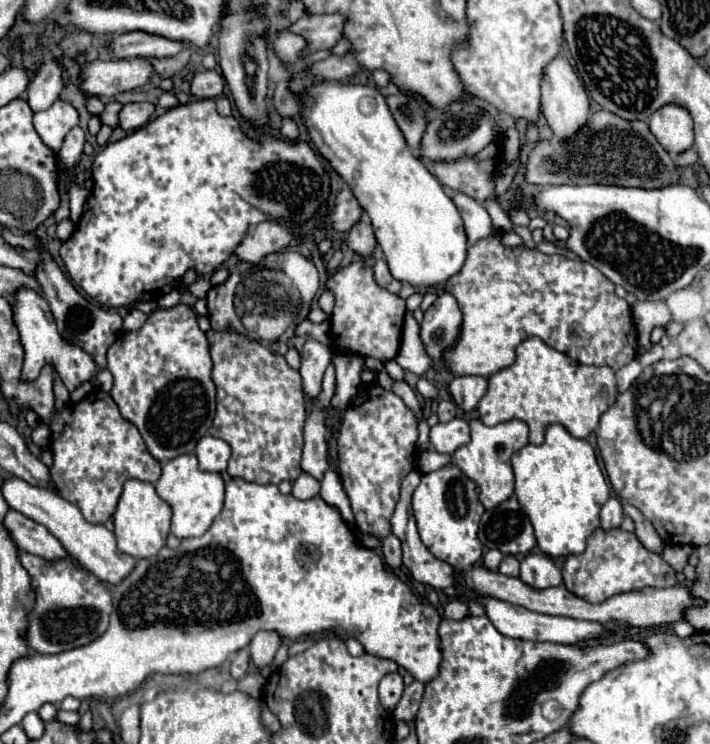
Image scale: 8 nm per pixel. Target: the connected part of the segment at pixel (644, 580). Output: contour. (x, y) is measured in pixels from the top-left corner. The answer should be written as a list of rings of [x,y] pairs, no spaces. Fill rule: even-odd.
[[[622,528],[594,530],[586,542],[586,552],[568,556],[562,574],[564,574],[564,586],[572,590],[572,594],[588,602],[604,602],[618,592],[640,590],[646,586],[668,588],[678,584],[674,568],[668,562],[664,562],[660,554],[646,550],[636,538],[636,534],[624,532]]]

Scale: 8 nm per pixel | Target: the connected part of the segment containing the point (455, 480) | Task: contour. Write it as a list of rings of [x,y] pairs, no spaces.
[[[448,464],[436,472],[424,474],[412,494],[412,510],[424,546],[456,570],[468,570],[482,558],[482,544],[476,536],[484,506],[478,500],[480,488],[458,466]]]

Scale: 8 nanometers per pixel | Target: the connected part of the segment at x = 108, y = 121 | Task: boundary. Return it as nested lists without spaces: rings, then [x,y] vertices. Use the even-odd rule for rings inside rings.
[[[110,102],[106,104],[104,112],[100,115],[101,122],[105,125],[115,128],[119,124],[118,114],[122,108],[120,102]]]

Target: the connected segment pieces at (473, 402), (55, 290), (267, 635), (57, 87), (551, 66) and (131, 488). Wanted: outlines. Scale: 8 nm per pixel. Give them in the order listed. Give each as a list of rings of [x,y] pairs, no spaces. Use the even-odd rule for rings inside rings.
[[[456,376],[450,382],[450,394],[464,412],[476,410],[478,400],[486,394],[486,388],[488,382],[482,376]]]
[[[42,248],[42,258],[44,258],[44,262],[40,262],[40,266],[36,270],[36,278],[38,278],[38,284],[42,288],[44,298],[50,302],[50,310],[52,310],[52,314],[56,318],[56,326],[58,326],[60,336],[68,344],[82,346],[82,350],[90,352],[94,356],[98,368],[106,368],[106,350],[116,340],[120,328],[123,328],[123,318],[120,316],[120,312],[102,308],[94,300],[82,296],[72,286],[72,282],[62,274],[58,264],[52,260],[52,256],[44,248]]]
[[[260,630],[256,632],[256,636],[250,642],[250,658],[256,666],[268,666],[274,660],[276,650],[280,648],[282,638],[280,634],[276,634],[274,630]]]
[[[44,62],[28,86],[28,104],[34,112],[50,108],[62,92],[62,70],[54,62]]]
[[[562,52],[556,54],[556,58],[552,58],[552,62],[548,62],[548,66],[544,68],[540,88],[542,88],[542,104],[540,104],[540,108],[542,108],[542,112],[546,116],[548,126],[552,128],[552,132],[560,140],[574,136],[580,130],[580,126],[584,126],[584,122],[588,120],[590,104],[588,104],[588,94],[586,94],[580,78],[576,76],[574,68],[570,66],[568,58]]]
[[[136,478],[126,480],[114,512],[114,534],[118,540],[118,550],[138,560],[150,558],[166,544],[166,536],[170,534],[170,518],[172,518],[172,510],[156,494],[152,482],[142,482]]]

